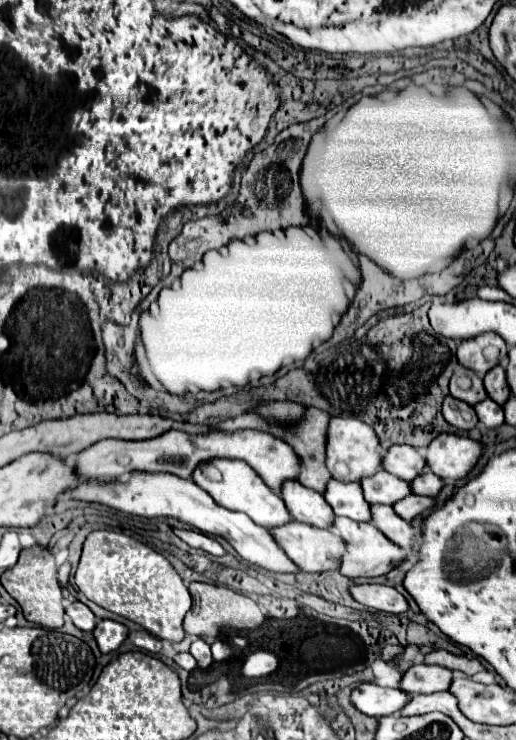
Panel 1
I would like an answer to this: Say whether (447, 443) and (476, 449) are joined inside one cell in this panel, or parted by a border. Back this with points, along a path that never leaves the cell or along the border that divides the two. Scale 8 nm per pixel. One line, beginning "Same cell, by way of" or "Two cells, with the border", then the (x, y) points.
Same cell, by way of (462, 447)

